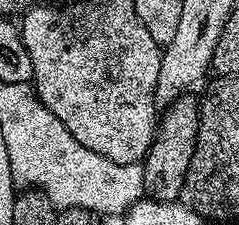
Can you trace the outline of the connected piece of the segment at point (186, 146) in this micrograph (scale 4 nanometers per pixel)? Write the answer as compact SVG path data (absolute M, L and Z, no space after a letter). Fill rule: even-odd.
M185 94L163 109L156 135L143 158L145 170L145 193L154 200L180 200L182 182L186 170L190 170L190 158L194 158L194 146L198 142L200 104L195 95Z

